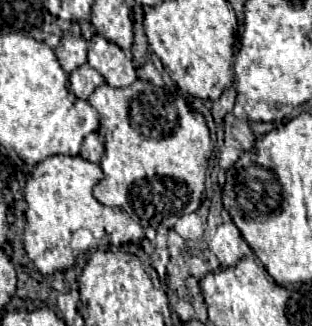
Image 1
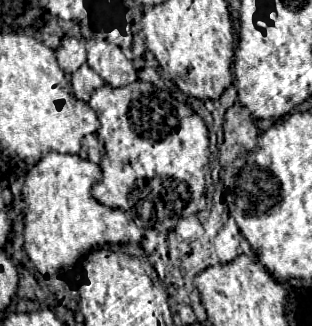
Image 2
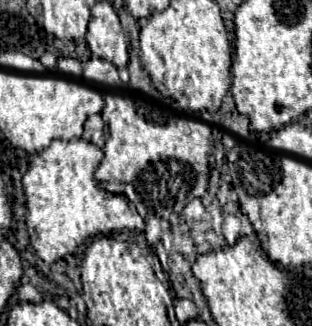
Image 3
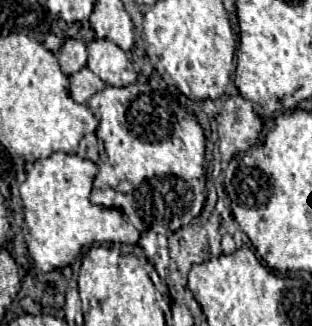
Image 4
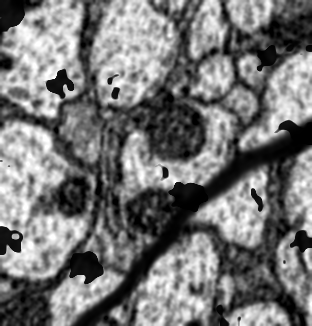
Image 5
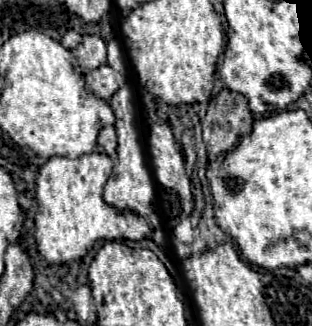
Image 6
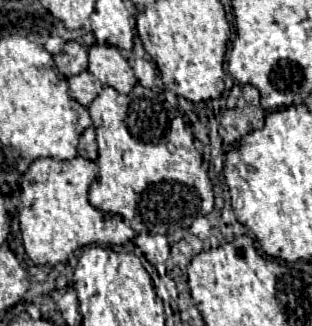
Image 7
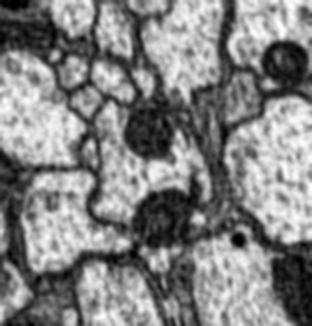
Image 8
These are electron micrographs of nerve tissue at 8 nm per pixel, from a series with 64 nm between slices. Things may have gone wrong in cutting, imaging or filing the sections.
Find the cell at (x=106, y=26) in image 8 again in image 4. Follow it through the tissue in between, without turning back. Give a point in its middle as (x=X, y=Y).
(x=110, y=20)

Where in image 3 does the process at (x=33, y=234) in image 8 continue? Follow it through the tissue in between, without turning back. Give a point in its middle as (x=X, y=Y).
(x=63, y=208)

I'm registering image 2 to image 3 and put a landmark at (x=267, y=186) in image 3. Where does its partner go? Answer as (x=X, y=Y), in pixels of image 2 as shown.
(x=263, y=204)

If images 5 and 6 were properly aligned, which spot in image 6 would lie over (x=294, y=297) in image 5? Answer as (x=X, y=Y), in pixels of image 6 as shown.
(x=9, y=311)

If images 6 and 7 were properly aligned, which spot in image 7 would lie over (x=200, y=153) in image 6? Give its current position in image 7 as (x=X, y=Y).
(x=216, y=149)

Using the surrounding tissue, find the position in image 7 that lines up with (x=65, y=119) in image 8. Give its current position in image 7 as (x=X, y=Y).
(x=63, y=108)

